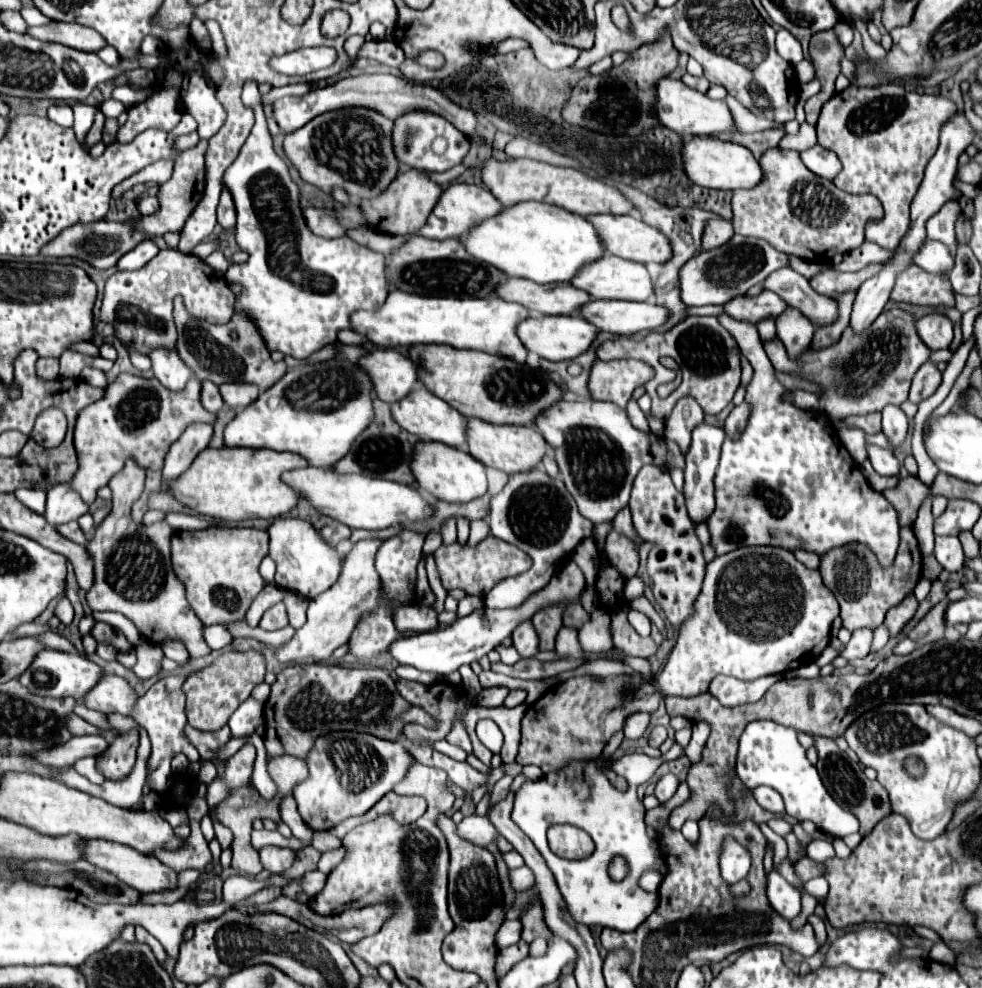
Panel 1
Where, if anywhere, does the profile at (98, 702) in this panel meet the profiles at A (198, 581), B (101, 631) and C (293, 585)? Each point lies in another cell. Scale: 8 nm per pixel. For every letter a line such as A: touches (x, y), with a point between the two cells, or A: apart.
A: apart
B: apart
C: apart

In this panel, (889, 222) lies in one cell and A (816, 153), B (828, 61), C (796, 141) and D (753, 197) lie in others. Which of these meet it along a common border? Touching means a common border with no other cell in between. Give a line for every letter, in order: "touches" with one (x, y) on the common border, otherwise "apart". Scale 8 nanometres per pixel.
A: touches (835, 155)
B: touches (822, 107)
C: touches (816, 135)
D: touches (863, 194)

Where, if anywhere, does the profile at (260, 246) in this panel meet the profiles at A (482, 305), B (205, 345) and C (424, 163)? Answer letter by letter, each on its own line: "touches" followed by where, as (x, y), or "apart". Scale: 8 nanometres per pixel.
A: touches (367, 309)
B: touches (256, 328)
C: apart

